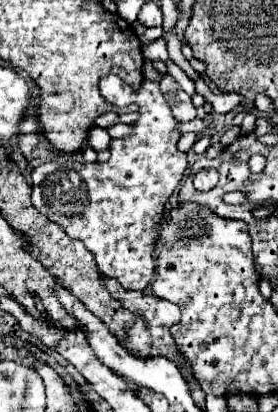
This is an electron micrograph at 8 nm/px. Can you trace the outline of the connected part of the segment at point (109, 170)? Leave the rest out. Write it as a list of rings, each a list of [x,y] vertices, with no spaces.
[[[144,81],[138,91],[134,91],[134,103],[140,107],[140,117],[134,123],[134,129],[130,135],[122,139],[110,141],[110,159],[108,161],[94,161],[94,163],[42,163],[32,171],[32,205],[44,213],[50,221],[58,223],[68,237],[80,239],[86,249],[94,255],[96,265],[102,275],[114,277],[124,289],[144,291],[156,271],[156,241],[160,237],[160,221],[162,213],[166,209],[166,203],[178,183],[184,177],[184,171],[188,167],[188,159],[184,153],[176,149],[176,143],[180,139],[178,121],[174,119],[158,81]]]

